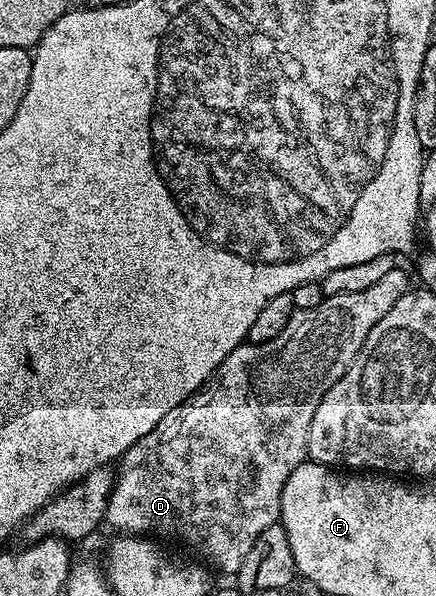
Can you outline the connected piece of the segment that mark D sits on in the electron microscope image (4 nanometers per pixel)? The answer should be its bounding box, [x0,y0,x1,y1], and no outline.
[106,267,409,575]

